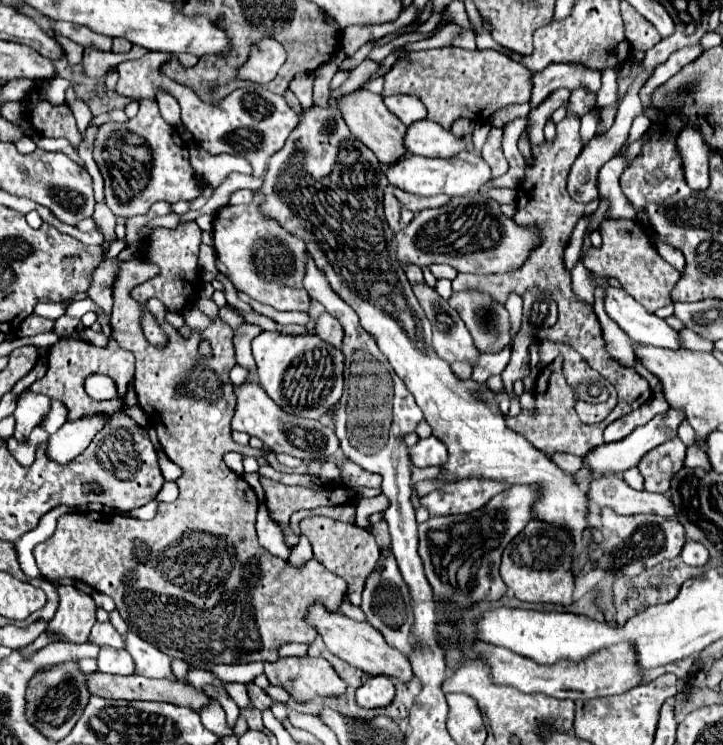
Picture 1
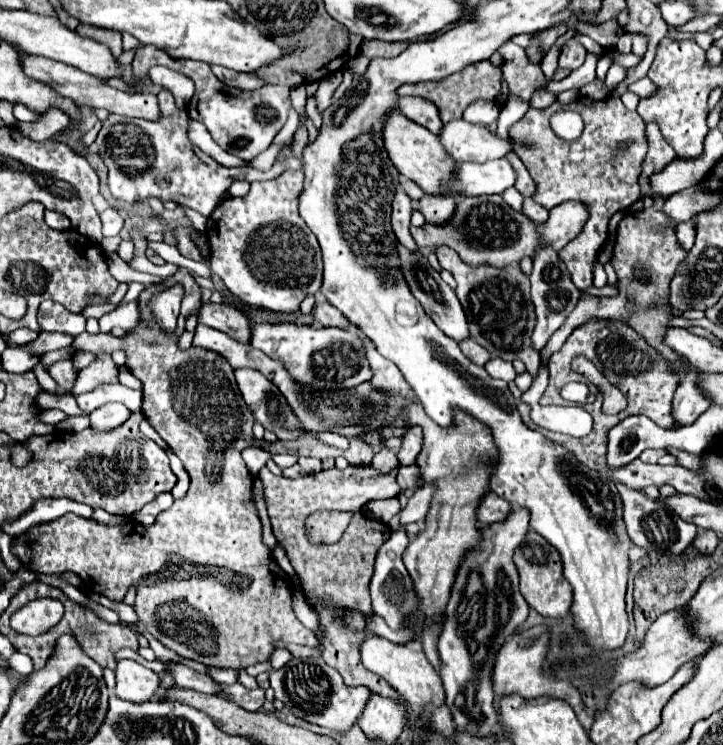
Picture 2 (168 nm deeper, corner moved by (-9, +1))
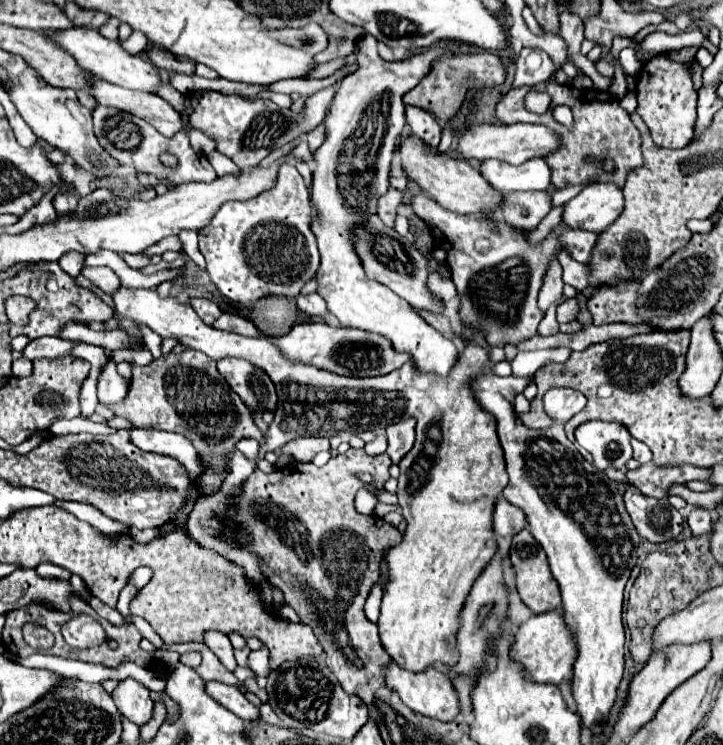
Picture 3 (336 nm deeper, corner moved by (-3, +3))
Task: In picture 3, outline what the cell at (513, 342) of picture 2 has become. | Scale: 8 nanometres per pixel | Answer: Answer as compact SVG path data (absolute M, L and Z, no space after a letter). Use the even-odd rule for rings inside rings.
M423 192L411 198L411 208L423 222L429 224L429 228L437 228L439 238L443 238L447 250L445 262L451 268L451 278L461 300L459 316L463 330L471 328L471 340L479 340L481 334L483 342L489 346L519 346L521 342L533 338L543 318L543 312L537 308L537 292L549 260L557 256L561 246L565 246L577 262L587 262L597 240L597 234L593 232L557 226L541 244L529 246L525 236L507 226L503 220L491 222L481 216L449 212Z

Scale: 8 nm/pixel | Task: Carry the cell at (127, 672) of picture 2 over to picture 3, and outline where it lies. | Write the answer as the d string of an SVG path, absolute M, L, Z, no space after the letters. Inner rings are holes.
M125 678L113 690L113 702L123 716L127 716L135 724L145 724L153 712L153 700L149 696L149 688L133 678Z

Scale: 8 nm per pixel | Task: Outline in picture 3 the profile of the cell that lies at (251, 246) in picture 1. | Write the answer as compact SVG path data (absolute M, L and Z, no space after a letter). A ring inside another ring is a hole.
M281 164L277 172L275 186L259 196L243 202L227 202L211 218L211 224L199 232L199 250L205 256L207 272L217 286L217 290L231 302L251 304L263 296L287 296L297 298L303 284L315 278L319 268L317 242L311 232L311 208L309 190L303 176L293 164Z

